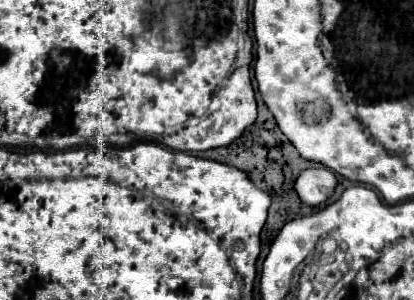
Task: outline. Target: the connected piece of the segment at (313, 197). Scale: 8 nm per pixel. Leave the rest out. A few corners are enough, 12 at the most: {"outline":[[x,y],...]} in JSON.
{"outline":[[308,168],[294,182],[302,204],[326,202],[336,178],[326,168]]}

